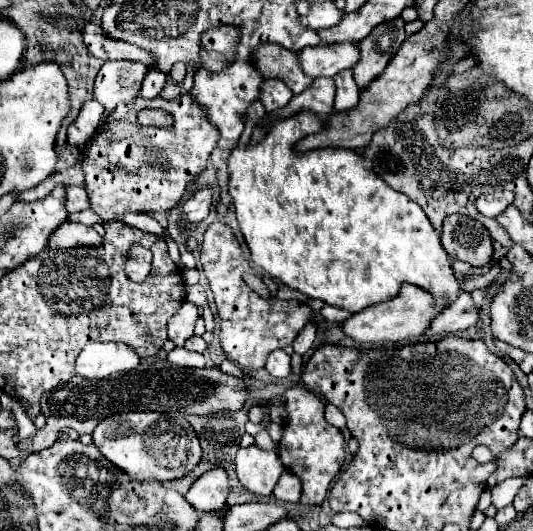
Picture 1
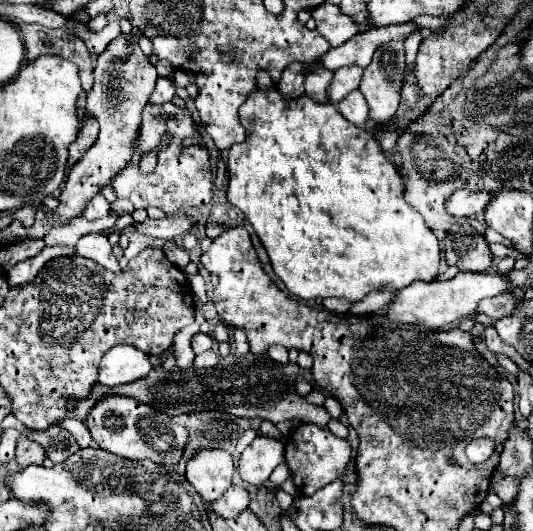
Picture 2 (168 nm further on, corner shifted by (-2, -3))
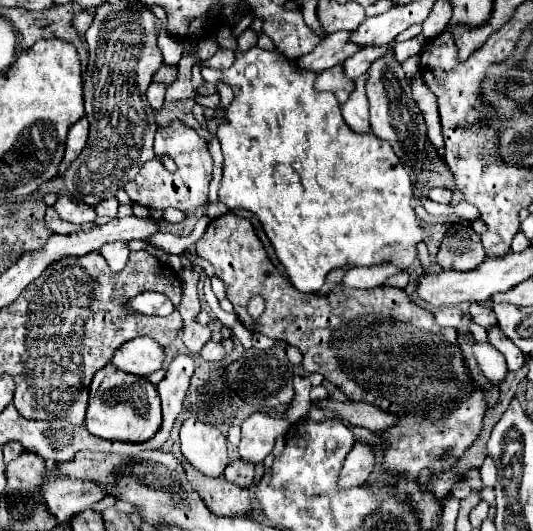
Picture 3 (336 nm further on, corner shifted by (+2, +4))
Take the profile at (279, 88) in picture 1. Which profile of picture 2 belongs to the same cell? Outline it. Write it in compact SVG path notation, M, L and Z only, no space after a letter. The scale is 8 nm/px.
M292 63L290 67L284 69L280 81L278 81L278 91L282 97L286 99L296 99L300 95L304 95L304 87L302 87L302 81L304 81L304 65L300 63Z

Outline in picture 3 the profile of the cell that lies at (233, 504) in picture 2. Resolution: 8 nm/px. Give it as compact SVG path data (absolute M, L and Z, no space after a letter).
M236 458L226 466L224 474L230 482L238 482L240 486L250 486L254 482L254 464L248 464L246 460Z

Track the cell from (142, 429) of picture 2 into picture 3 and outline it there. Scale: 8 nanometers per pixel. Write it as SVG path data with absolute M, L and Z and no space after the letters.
M106 364L104 370L98 370L90 384L90 402L86 412L86 428L90 434L104 440L126 440L126 442L146 442L150 440L162 424L160 398L158 390L148 378L132 376L120 372Z

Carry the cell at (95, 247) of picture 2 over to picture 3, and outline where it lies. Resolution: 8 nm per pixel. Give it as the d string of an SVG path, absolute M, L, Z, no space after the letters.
M112 242L112 244L106 244L104 248L100 248L100 254L106 258L106 262L110 264L110 268L114 272L120 272L120 268L126 266L128 262L128 254L130 254L130 246L128 242Z

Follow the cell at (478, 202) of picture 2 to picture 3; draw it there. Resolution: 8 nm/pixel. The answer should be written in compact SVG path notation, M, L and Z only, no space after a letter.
M430 188L428 198L432 202L440 202L440 204L450 204L452 202L452 192L448 188Z

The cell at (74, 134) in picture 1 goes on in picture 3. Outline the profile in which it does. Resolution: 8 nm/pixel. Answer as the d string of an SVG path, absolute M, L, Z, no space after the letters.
M82 118L82 120L78 120L78 122L70 128L70 132L68 132L66 154L64 154L64 160L66 160L66 162L76 160L76 156L82 152L84 144L86 144L86 138L88 138L88 120Z

